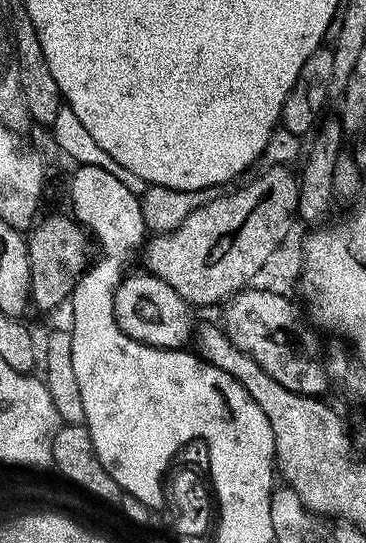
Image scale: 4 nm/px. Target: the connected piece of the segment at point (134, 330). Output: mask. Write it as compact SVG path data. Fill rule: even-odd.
M139 270L135 276L123 275L118 293L114 295L114 317L124 330L134 340L153 348L181 349L182 344L191 339L196 328L196 320L190 317L191 305L187 304L168 282L156 278L150 272Z

